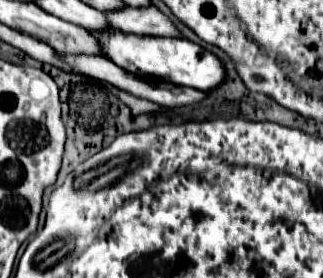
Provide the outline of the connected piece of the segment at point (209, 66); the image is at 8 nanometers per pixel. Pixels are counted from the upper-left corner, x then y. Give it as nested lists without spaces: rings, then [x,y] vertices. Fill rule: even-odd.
[[[118,29],[94,33],[94,37],[100,41],[108,59],[112,59],[116,65],[120,65],[122,69],[126,69],[138,77],[170,81],[174,85],[192,87],[198,91],[212,91],[226,81],[224,63],[212,51],[206,51],[188,39],[138,37],[138,35],[122,33]]]

